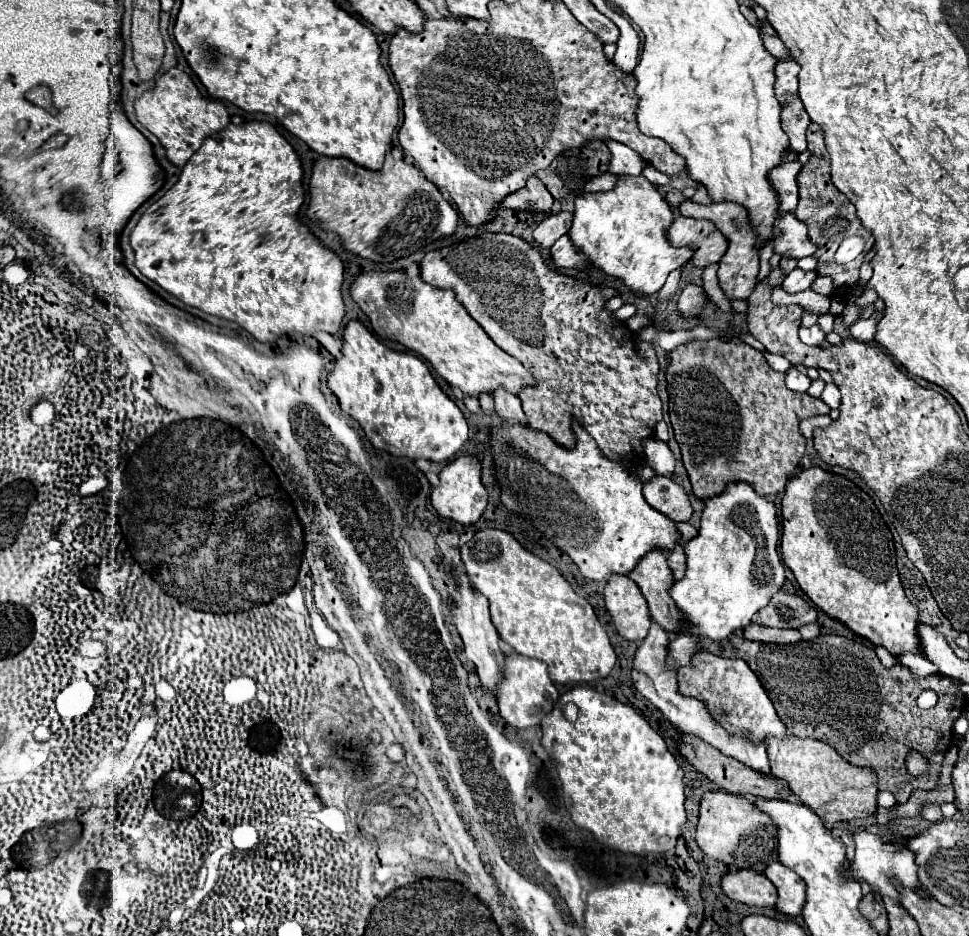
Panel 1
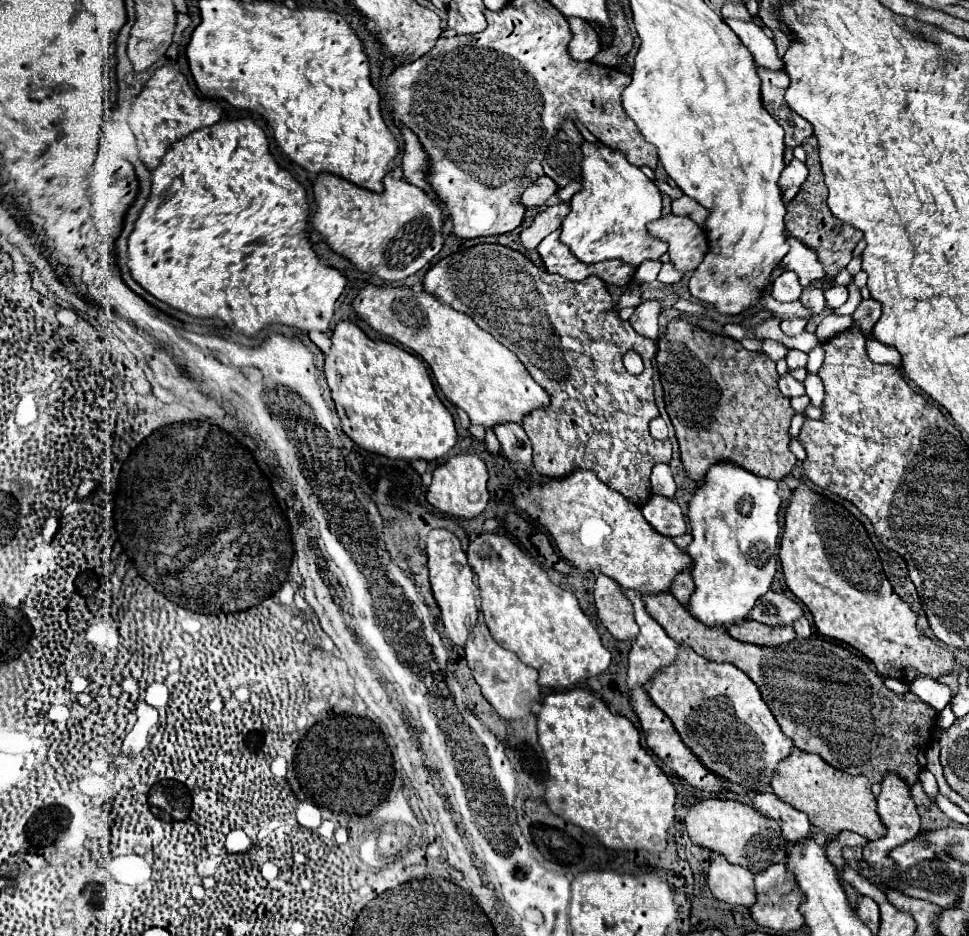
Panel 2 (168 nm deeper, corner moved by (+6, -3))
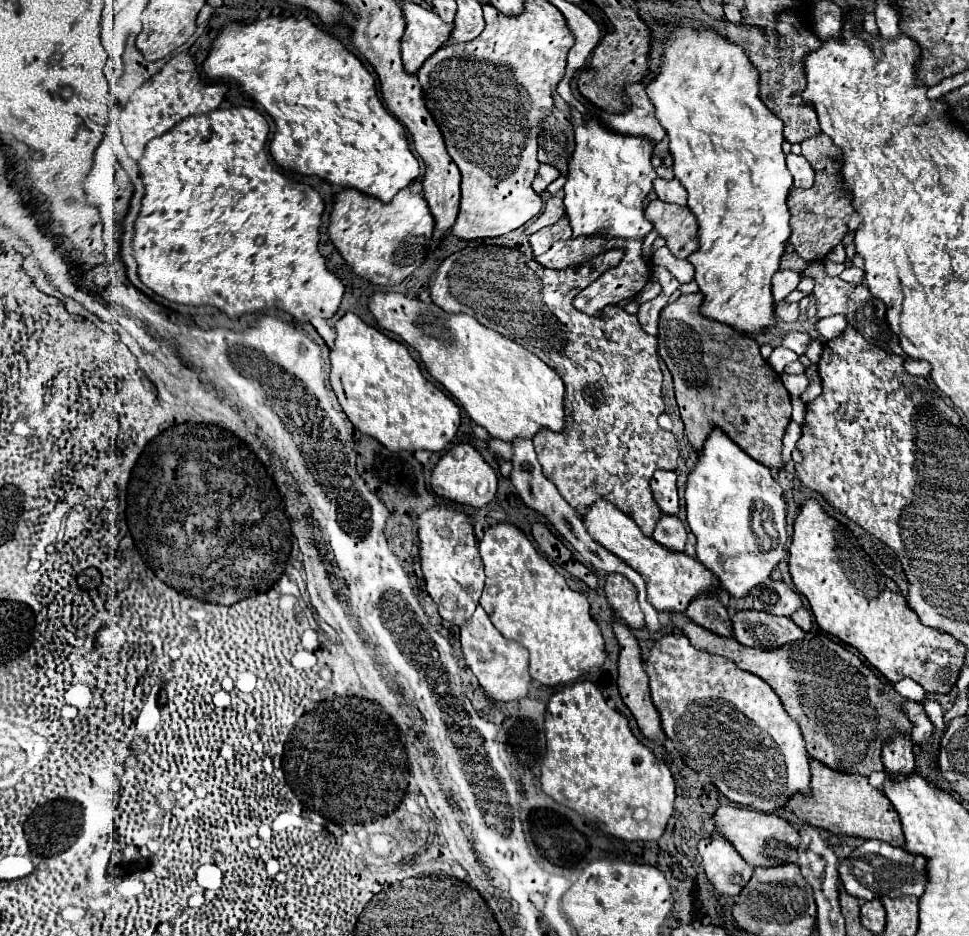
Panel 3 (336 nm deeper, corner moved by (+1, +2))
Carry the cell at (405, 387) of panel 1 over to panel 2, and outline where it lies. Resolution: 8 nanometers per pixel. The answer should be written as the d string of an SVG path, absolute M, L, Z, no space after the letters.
M340 321L332 335L332 349L326 355L324 375L340 413L342 429L358 447L390 459L434 461L446 455L456 445L458 435L454 419L446 405L440 401L428 369L416 355L404 351L402 347L386 341L372 341L358 325L350 321Z

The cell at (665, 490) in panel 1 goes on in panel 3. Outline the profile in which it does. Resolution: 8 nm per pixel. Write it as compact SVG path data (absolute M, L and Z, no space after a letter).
M661 516L659 524L657 524L655 532L653 532L653 540L657 540L657 544L661 544L663 548L667 548L671 552L685 552L687 532L685 532L679 518Z

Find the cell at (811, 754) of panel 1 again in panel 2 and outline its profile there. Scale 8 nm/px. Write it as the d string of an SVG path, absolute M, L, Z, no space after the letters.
M794 747L792 753L778 763L770 785L782 801L806 813L810 823L822 829L826 835L838 835L844 829L856 831L870 841L884 835L884 825L876 813L876 797L870 789L872 783L868 781L868 777L838 771L816 753Z

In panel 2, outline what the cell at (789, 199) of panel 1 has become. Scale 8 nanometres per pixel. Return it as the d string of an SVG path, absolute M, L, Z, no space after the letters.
M794 159L790 165L786 165L786 169L782 171L782 177L778 179L778 187L782 191L782 197L784 197L784 203L790 203L794 199L794 195L798 193L800 185L804 183L808 175L808 169L802 161Z

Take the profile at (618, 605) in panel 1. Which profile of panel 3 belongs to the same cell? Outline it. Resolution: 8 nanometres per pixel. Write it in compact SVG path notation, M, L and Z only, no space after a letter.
M609 574L605 582L607 602L629 628L639 630L645 626L645 616L637 602L637 588L621 574Z

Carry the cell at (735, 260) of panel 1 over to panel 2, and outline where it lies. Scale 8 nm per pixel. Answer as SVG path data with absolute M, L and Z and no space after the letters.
M682 195L680 199L672 201L672 213L674 213L674 215L686 215L686 217L694 219L694 221L698 223L698 227L706 231L706 219L708 219L710 211L704 209L704 207L702 207L698 201L694 201L692 197Z

